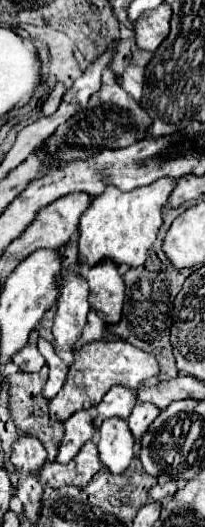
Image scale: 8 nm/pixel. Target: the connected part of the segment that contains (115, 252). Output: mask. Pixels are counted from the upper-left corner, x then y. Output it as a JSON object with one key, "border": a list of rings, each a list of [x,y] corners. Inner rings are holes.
{"border":[[[163,177],[151,183],[149,187],[139,187],[129,193],[123,193],[115,187],[105,187],[103,195],[95,195],[91,205],[81,215],[79,225],[79,257],[87,261],[89,267],[103,259],[111,259],[117,265],[127,263],[129,267],[139,267],[147,259],[147,251],[151,249],[157,231],[161,227],[161,209],[171,195],[171,187],[175,187],[173,177]]]}

